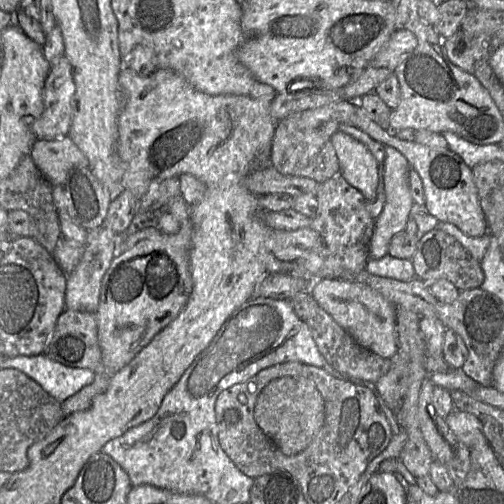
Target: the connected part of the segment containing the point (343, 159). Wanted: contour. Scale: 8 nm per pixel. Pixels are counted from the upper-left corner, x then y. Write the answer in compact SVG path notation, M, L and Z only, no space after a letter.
M337 131L330 138L335 149L339 174L354 188L359 190L367 201L377 198L377 186L379 181L379 163L364 144L355 140L344 132Z

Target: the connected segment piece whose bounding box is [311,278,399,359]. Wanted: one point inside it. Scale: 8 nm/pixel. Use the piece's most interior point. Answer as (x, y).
(370, 319)

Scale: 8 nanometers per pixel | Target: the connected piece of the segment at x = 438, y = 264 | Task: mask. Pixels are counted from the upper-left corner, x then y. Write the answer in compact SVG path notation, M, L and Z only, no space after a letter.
M434 228L420 238L412 257L416 278L425 283L440 279L450 281L460 291L479 288L485 280L481 262L477 261L453 236Z

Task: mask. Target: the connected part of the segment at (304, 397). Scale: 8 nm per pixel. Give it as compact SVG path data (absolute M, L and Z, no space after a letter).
M281 377L269 382L259 394L254 419L259 428L287 456L302 452L325 421L325 407L315 384L301 377Z

